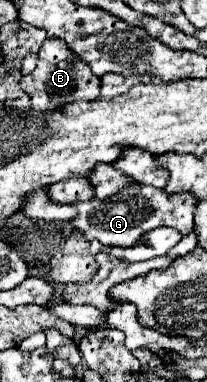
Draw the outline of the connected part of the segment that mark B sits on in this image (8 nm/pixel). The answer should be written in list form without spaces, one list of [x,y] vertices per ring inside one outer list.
[[[48,38],[38,52],[38,66],[32,74],[22,76],[22,90],[30,96],[30,104],[38,112],[56,112],[76,100],[96,100],[100,96],[100,78],[82,62],[62,40]]]

